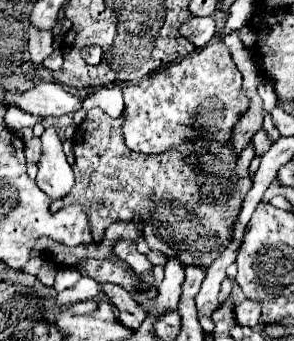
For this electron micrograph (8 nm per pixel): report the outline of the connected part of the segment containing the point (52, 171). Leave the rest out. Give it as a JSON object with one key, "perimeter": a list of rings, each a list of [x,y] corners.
{"perimeter":[[[45,129],[41,135],[43,155],[39,159],[37,187],[51,199],[63,199],[73,187],[73,169],[61,149],[61,139],[55,129]]]}

